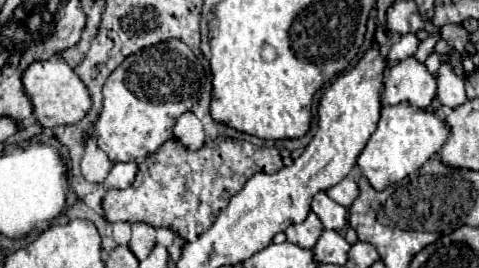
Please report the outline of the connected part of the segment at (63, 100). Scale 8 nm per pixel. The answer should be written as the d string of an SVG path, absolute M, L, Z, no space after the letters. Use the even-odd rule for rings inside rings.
M60 56L42 60L42 62L32 62L22 72L22 90L30 98L30 104L34 106L36 122L42 128L54 128L60 124L74 124L74 122L82 120L84 114L92 106L86 86Z

